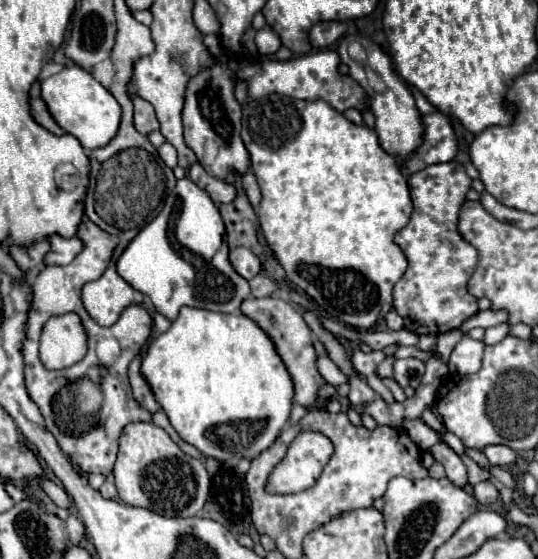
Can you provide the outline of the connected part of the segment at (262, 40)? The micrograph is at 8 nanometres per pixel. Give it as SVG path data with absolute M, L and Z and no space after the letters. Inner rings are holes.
M264 27L256 33L256 47L260 55L274 55L280 49L280 37L276 37L272 29Z

